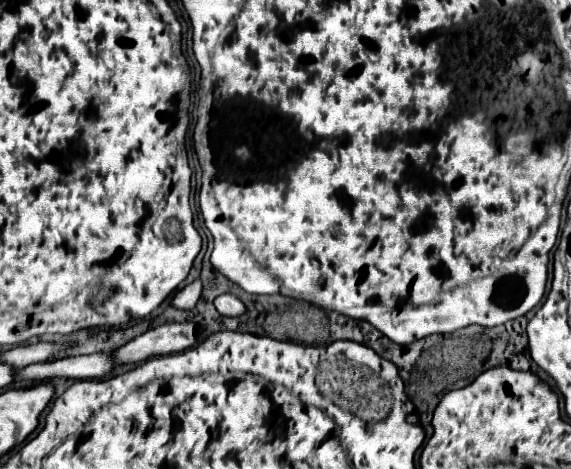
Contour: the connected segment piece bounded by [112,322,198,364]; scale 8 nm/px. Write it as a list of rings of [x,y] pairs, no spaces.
[[[174,322],[174,324],[162,324],[158,328],[152,328],[134,340],[126,342],[112,354],[120,364],[138,364],[142,360],[148,360],[152,356],[182,352],[186,348],[192,348],[198,342],[196,336],[196,324],[192,322]]]

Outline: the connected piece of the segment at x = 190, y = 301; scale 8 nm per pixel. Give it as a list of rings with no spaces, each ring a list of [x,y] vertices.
[[[194,280],[188,286],[184,286],[182,290],[178,290],[170,304],[178,310],[192,310],[200,298],[200,292],[202,292],[202,284],[200,284],[200,280]]]

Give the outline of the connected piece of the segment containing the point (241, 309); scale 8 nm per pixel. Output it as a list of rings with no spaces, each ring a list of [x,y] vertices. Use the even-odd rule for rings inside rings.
[[[222,294],[222,296],[218,296],[218,298],[214,300],[214,306],[216,306],[216,310],[218,310],[220,314],[224,314],[224,316],[240,316],[240,314],[246,312],[244,302],[242,302],[240,298],[232,296],[232,294]]]

